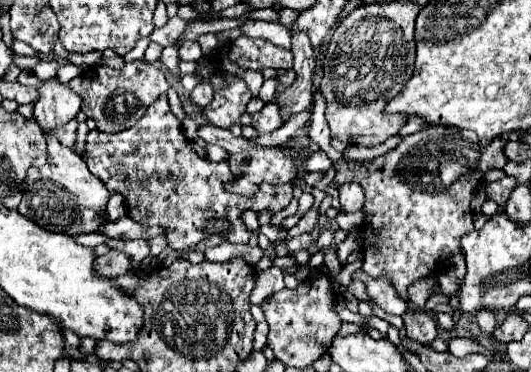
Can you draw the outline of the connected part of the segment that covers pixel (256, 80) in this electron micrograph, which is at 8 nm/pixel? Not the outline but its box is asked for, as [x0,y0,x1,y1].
[227,65,263,97]

